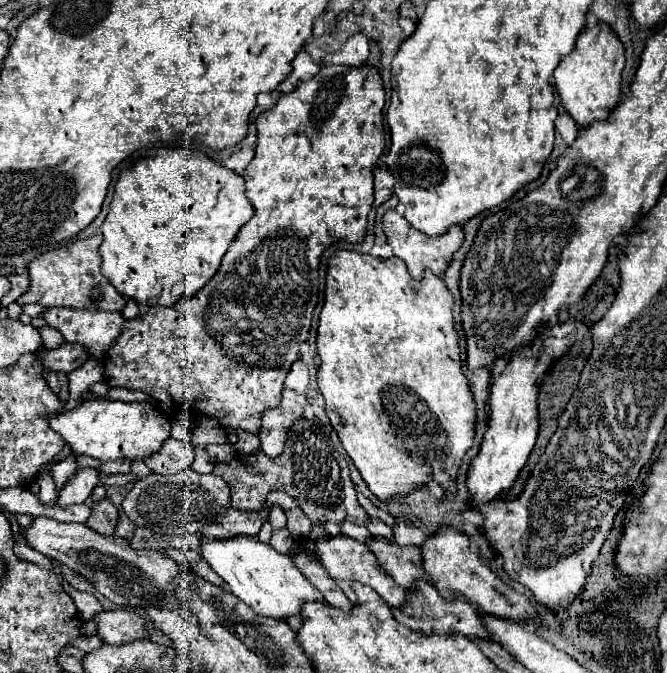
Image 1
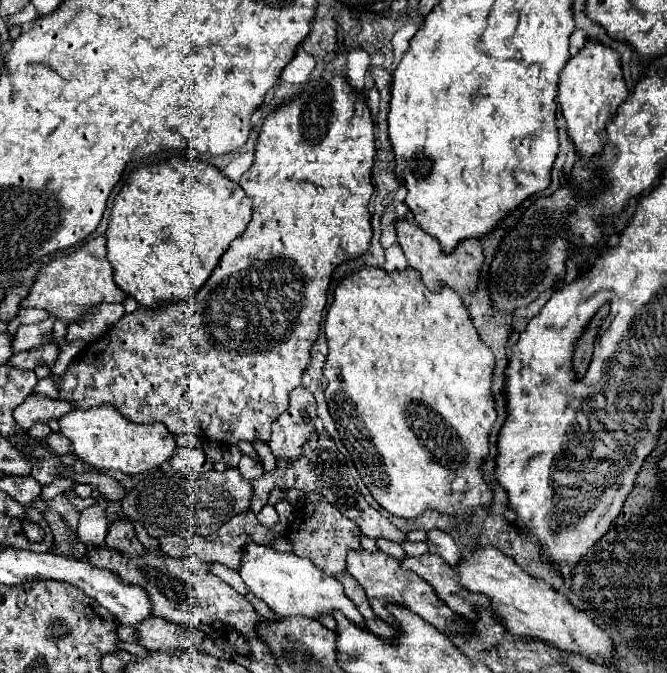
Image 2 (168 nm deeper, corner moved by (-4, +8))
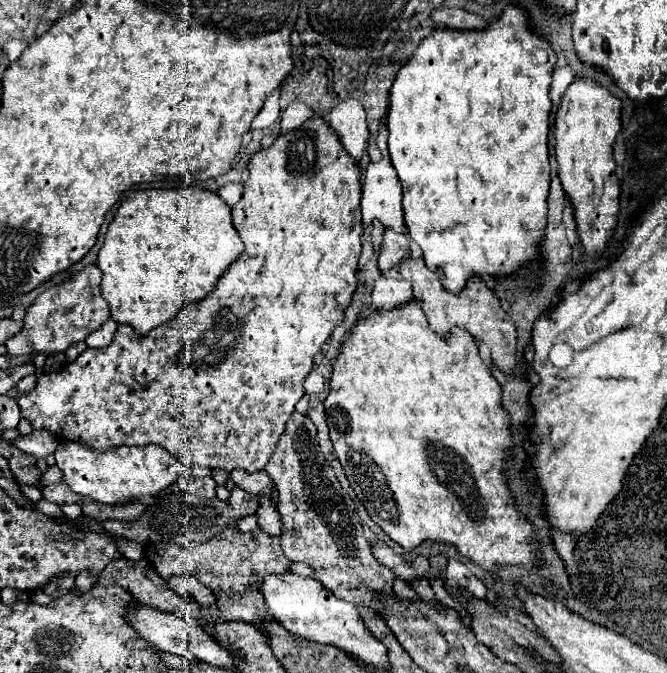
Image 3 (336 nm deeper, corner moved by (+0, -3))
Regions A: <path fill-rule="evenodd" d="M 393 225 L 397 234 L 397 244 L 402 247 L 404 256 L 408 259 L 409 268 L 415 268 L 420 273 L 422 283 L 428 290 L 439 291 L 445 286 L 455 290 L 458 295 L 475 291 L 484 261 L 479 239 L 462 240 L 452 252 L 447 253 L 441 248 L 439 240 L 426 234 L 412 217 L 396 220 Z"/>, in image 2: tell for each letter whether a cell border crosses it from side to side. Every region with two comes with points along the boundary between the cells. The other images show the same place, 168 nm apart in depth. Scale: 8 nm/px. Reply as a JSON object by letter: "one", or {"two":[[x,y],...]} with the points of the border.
{"A":"one"}

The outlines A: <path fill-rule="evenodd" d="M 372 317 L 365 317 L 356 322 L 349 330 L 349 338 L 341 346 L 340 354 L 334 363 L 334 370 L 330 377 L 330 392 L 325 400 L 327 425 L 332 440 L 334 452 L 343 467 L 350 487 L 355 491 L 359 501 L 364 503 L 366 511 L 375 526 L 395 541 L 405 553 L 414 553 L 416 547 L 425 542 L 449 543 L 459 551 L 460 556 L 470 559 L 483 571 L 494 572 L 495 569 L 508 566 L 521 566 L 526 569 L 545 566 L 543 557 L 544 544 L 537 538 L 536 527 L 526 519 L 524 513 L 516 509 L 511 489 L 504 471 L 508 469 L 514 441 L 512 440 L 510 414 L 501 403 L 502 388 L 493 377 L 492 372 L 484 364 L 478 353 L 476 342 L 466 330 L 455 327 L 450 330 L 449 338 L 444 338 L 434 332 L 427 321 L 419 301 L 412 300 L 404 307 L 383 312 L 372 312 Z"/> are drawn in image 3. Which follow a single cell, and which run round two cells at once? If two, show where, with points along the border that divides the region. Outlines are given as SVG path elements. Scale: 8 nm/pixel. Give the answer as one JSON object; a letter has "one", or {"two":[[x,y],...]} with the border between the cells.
{"A":"one"}

